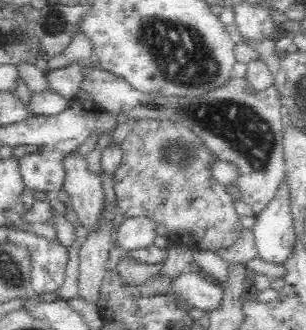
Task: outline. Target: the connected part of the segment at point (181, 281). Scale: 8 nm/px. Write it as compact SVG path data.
M197 272L179 273L175 278L175 290L199 310L215 311L224 297L223 283L213 282Z

